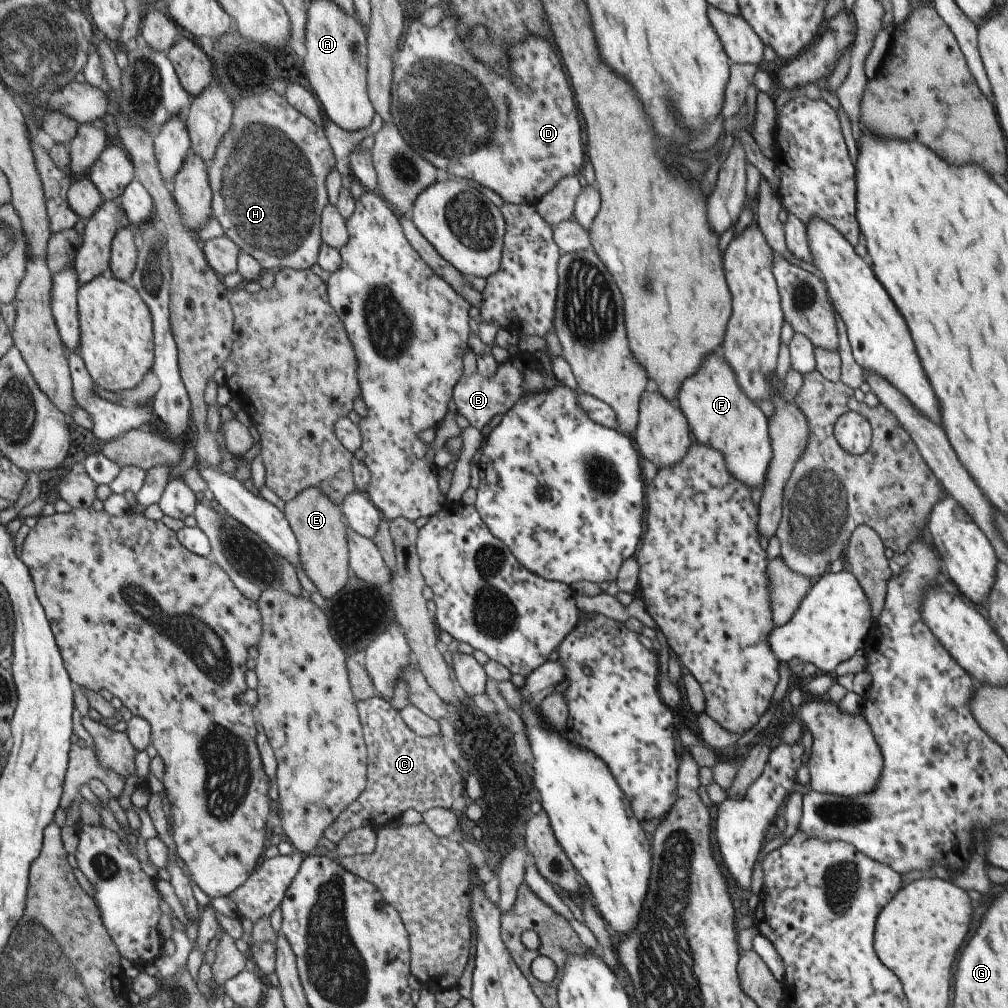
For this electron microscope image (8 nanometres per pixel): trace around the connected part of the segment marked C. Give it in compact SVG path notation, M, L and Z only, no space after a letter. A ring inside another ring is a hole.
M377 695L356 701L356 710L367 750L365 788L331 826L327 826L323 837L336 845L351 830L361 827L378 830L398 820L409 808L420 814L433 807L451 809L451 802L461 796L464 784L455 770L457 764L445 754L439 735L417 736L403 723L398 711Z

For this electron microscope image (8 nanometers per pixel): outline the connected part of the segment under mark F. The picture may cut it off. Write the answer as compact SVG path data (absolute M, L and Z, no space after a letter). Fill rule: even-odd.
M707 356L697 374L683 382L677 402L694 440L719 450L727 470L743 486L762 488L772 456L767 419L757 404L735 386L735 378L723 358Z

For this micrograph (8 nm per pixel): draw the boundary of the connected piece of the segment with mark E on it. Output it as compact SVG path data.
M307 486L307 489L302 490L297 497L292 498L291 502L284 504L282 513L285 520L289 523L297 544L299 544L299 564L301 564L301 570L311 580L311 584L317 588L317 592L324 599L330 599L331 596L334 596L335 593L343 588L349 576L349 572L347 572L349 568L349 550L347 550L347 536L345 536L348 525L340 506L333 504L319 488Z

